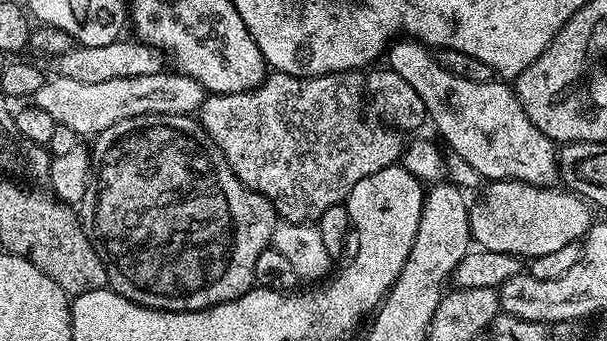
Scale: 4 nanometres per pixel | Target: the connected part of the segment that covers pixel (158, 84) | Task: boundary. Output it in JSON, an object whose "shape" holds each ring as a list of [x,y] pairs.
{"shape":[[[163,69],[150,75],[116,77],[99,83],[82,83],[72,77],[47,78],[32,97],[34,105],[51,114],[80,137],[93,137],[128,117],[144,115],[194,115],[205,101],[207,91],[192,77],[177,69]]]}

